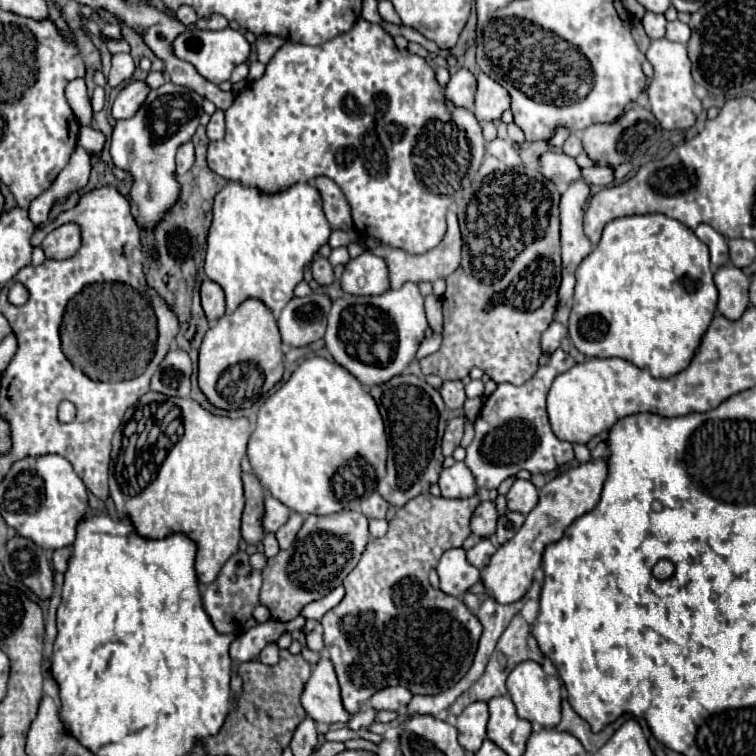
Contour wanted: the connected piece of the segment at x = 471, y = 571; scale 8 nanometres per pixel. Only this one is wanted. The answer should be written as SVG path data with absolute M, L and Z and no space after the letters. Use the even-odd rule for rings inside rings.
M450 549L442 555L438 567L440 591L452 597L462 597L474 583L480 581L480 571L466 561L464 549Z

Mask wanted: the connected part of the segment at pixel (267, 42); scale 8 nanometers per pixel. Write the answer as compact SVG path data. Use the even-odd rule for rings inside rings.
M260 35L256 39L256 51L258 51L258 61L260 63L268 63L274 53L282 47L284 39L282 37L276 37L276 35Z

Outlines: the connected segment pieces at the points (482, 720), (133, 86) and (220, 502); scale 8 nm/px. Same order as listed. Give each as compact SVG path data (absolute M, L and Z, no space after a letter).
M474 701L468 705L456 723L458 741L466 751L476 753L486 739L486 723L488 723L488 705L484 701Z
M132 81L128 83L112 103L112 117L114 119L130 119L138 107L144 103L146 95L150 93L150 87L144 81Z
M156 391L144 393L124 415L122 427L112 443L110 461L110 495L116 513L128 515L142 537L166 537L170 533L188 533L196 545L196 573L200 583L212 583L230 555L238 551L240 515L244 509L240 461L246 455L250 439L250 421L246 417L230 419L214 415L194 399L168 397Z

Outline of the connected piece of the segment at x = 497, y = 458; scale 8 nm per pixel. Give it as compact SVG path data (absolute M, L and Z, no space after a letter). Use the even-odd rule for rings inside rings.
M562 349L554 351L546 365L542 365L536 375L522 383L510 385L502 383L486 399L478 419L474 421L476 435L466 447L466 467L472 471L478 489L496 489L506 477L514 477L520 469L530 473L550 473L560 465L574 459L574 449L568 441L560 441L548 421L546 395L556 379L556 375L574 367L574 359Z

